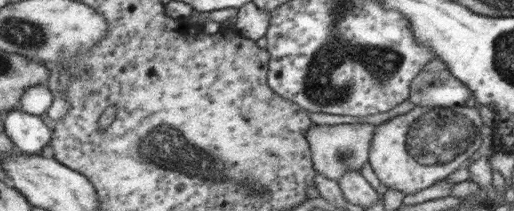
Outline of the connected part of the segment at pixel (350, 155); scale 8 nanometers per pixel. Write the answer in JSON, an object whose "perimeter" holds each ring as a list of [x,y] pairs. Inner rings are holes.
{"perimeter":[[[352,123],[340,125],[313,124],[308,131],[308,141],[312,148],[313,166],[320,175],[332,181],[345,177],[349,171],[359,171],[366,163],[368,149],[372,145],[377,125]]]}

